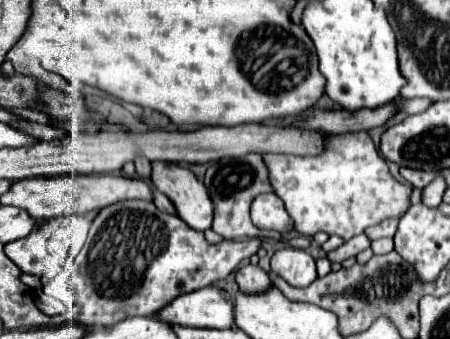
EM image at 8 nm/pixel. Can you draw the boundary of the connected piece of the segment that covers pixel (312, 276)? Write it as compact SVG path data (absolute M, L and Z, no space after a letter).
M285 247L271 257L271 271L283 277L293 287L307 287L317 279L315 259L295 247Z

